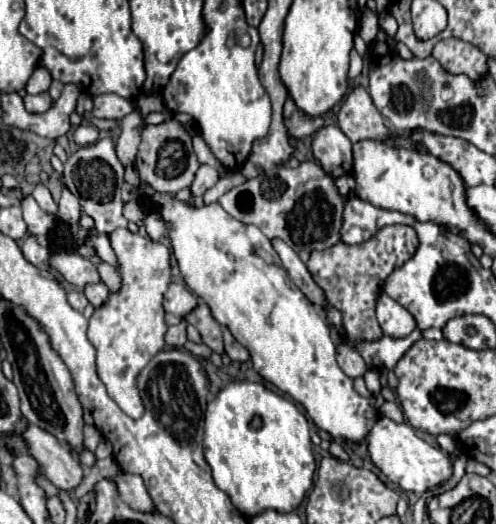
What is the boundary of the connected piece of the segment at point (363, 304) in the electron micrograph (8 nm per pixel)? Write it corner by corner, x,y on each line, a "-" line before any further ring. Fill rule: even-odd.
390,225
390,227
382,227
372,239
358,245
338,243
324,251
312,251
306,267
312,279
316,281
316,285
324,291
326,303
342,313
344,335
336,335
336,339
348,343
350,347
356,347
358,341
376,341
382,337
382,329
376,321
376,311
374,311
376,299
382,293
382,285
388,279
388,275
396,267
404,265
414,255
416,247
418,247
418,237
412,227

